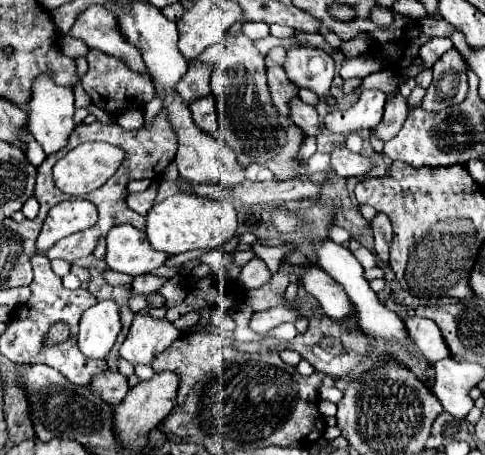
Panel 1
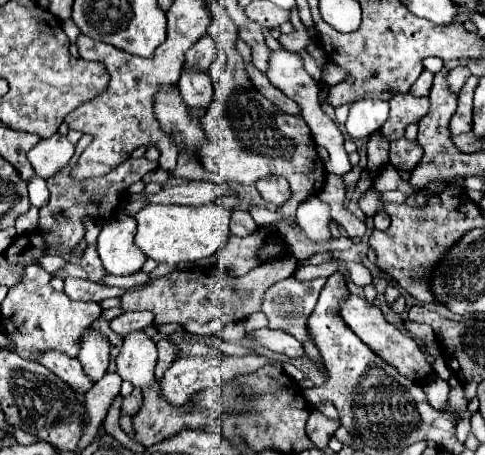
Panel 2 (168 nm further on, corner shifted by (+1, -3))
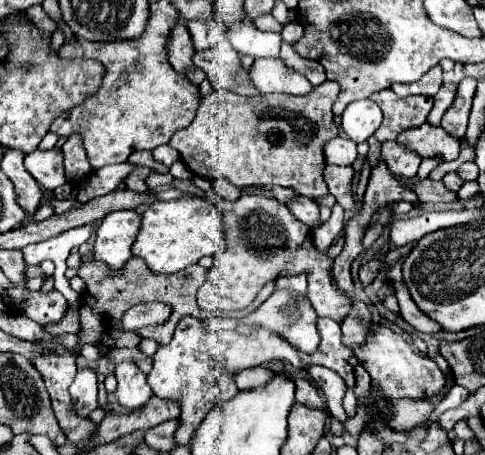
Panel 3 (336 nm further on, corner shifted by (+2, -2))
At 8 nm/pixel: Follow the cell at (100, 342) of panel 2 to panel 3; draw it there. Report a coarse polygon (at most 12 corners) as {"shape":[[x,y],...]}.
{"shape":[[81,369],[69,391],[77,415],[97,405],[97,371]]}

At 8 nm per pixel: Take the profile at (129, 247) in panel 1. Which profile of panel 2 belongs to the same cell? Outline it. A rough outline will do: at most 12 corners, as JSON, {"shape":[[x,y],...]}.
{"shape":[[116,214],[102,226],[106,272],[134,274],[146,256],[134,244],[136,220]]}

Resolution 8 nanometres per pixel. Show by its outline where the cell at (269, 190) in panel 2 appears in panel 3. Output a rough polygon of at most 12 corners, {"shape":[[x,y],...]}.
{"shape":[[293,195],[285,201],[289,211],[309,227],[319,221],[313,199]]}

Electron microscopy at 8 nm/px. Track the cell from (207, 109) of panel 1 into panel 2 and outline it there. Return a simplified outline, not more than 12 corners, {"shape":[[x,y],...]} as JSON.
{"shape":[[182,68],[180,98],[208,108],[214,98],[210,74]]}

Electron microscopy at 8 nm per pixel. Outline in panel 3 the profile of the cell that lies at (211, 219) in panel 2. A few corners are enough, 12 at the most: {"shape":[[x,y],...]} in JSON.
{"shape":[[155,201],[133,255],[177,273],[225,249],[219,209]]}

